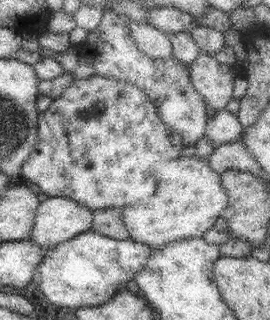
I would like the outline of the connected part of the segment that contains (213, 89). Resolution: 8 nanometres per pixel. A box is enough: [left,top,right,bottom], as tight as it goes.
[188,52,233,112]

